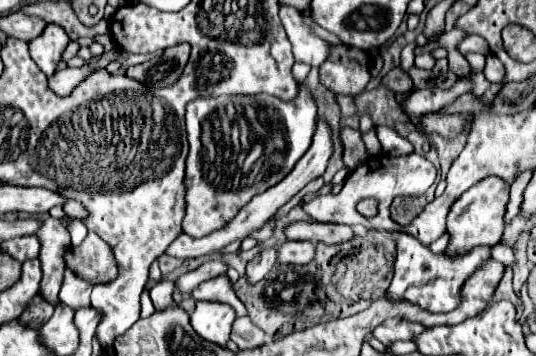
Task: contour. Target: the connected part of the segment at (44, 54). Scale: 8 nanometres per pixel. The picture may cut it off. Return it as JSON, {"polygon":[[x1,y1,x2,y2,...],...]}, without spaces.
{"polygon":[[46,24,44,32,28,42,30,56,46,76,52,76,56,64,60,62,60,54,68,42,70,38,62,26]]}

